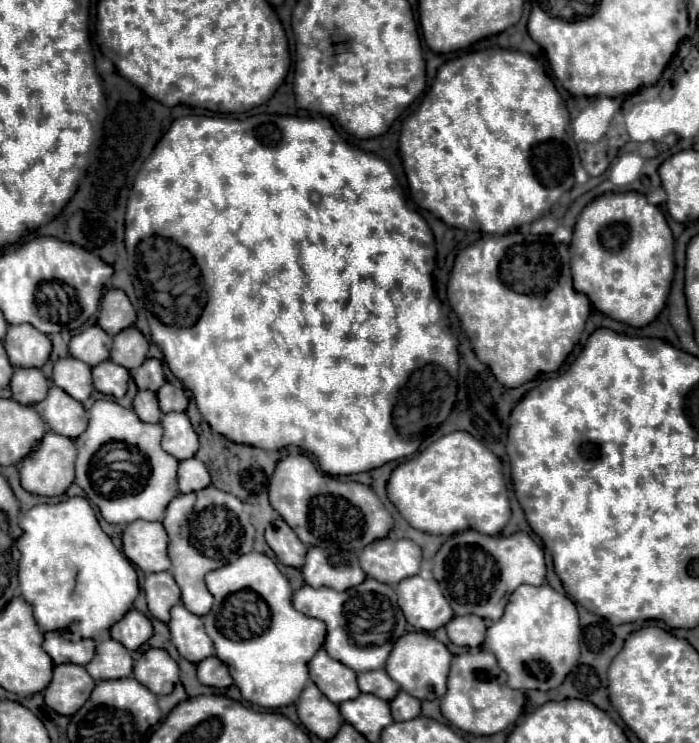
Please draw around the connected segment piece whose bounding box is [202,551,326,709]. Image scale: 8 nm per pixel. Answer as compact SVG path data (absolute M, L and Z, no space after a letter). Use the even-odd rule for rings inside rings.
M248 553L234 563L206 575L206 587L214 597L214 607L204 615L204 627L216 647L216 657L228 665L232 679L242 697L252 705L276 709L296 703L308 683L306 663L322 647L326 625L318 619L306 617L292 607L292 589L276 563L262 553ZM260 557L260 559L254 559ZM240 591L254 591L270 607L268 617L244 615L240 611Z

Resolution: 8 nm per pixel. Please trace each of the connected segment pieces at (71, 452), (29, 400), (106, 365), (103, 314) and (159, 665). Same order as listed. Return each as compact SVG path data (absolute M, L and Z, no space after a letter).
M48 431L42 437L40 445L18 463L20 483L28 493L34 493L40 497L58 497L58 495L66 493L66 489L74 481L74 461L76 461L74 441L70 437L62 437L58 433Z
M16 369L10 381L12 399L22 405L34 405L48 393L48 381L40 369Z
M104 361L96 367L92 367L94 387L100 393L112 395L114 399L122 399L128 389L128 369L114 365L112 361Z
M120 289L106 291L102 297L102 305L100 305L98 325L106 333L110 333L110 337L114 337L122 329L132 327L134 321L136 321L136 311L134 311L130 299L126 297L126 293Z
M148 649L136 661L134 677L152 693L168 695L178 681L178 665L164 649Z

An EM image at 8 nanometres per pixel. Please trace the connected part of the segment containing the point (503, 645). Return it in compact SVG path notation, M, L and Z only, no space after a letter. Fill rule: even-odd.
M520 585L512 593L500 621L488 627L482 649L496 655L512 689L550 691L576 667L581 634L576 605L566 595L554 591L550 585Z

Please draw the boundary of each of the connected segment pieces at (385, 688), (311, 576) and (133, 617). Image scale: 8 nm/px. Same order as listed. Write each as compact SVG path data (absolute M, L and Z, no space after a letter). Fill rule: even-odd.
M384 669L358 673L358 687L362 693L372 693L386 701L390 701L398 693L398 683L394 683Z
M318 547L308 549L306 563L302 567L302 575L310 587L330 587L338 591L360 585L366 579L366 573L362 573L358 565L358 557L356 559L352 557L352 561L340 571L330 565L326 553Z
M130 609L120 621L116 621L110 629L110 635L116 641L122 641L126 649L138 649L152 637L152 623L146 615L136 609Z

